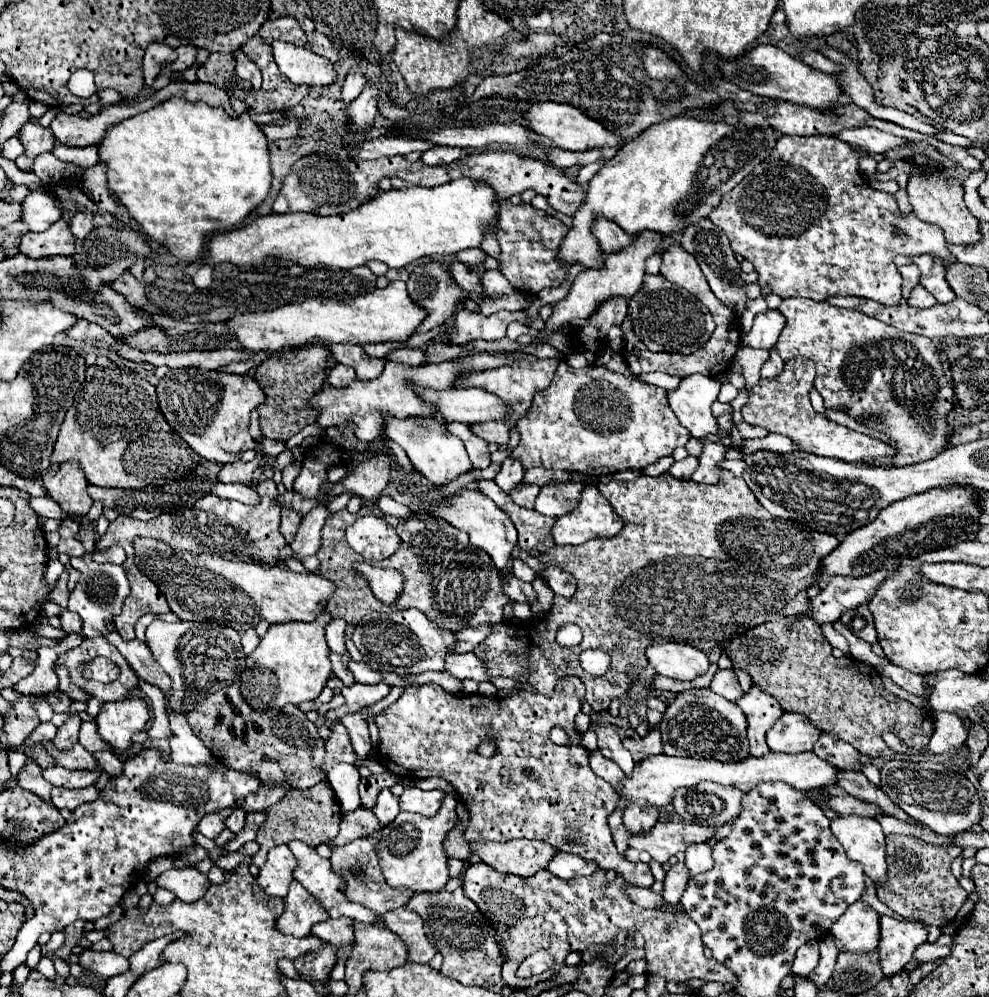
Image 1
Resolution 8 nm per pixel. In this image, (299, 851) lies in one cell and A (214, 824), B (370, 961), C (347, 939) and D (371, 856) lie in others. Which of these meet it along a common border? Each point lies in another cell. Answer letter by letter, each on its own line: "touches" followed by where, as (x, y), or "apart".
A: apart
B: touches (368, 923)
C: touches (343, 916)
D: touches (346, 896)

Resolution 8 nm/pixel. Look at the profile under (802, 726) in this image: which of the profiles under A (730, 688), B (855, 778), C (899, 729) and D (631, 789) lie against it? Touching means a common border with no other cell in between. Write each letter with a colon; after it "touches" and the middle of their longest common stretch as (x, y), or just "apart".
A: apart
B: apart
C: touches (806, 717)
D: touches (791, 753)

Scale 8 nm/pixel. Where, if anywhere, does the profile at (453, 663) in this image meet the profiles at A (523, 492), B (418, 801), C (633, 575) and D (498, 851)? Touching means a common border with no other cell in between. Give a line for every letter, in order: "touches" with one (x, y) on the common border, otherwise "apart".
A: apart
B: apart
C: touches (481, 662)
D: apart

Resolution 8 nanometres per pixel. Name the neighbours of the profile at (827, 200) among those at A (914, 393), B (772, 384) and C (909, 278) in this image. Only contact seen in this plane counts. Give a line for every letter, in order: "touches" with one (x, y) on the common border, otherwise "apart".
A: touches (805, 297)
B: apart
C: touches (901, 281)

